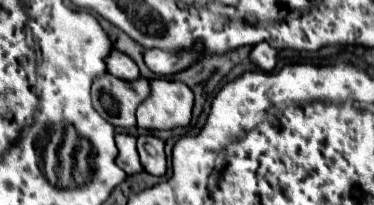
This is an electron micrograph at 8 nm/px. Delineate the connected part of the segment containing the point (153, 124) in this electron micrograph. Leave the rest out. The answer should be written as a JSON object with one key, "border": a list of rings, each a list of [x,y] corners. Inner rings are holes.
{"border":[[[154,78],[150,82],[148,98],[138,106],[138,128],[144,130],[170,130],[188,126],[194,106],[192,90],[178,80]]]}

